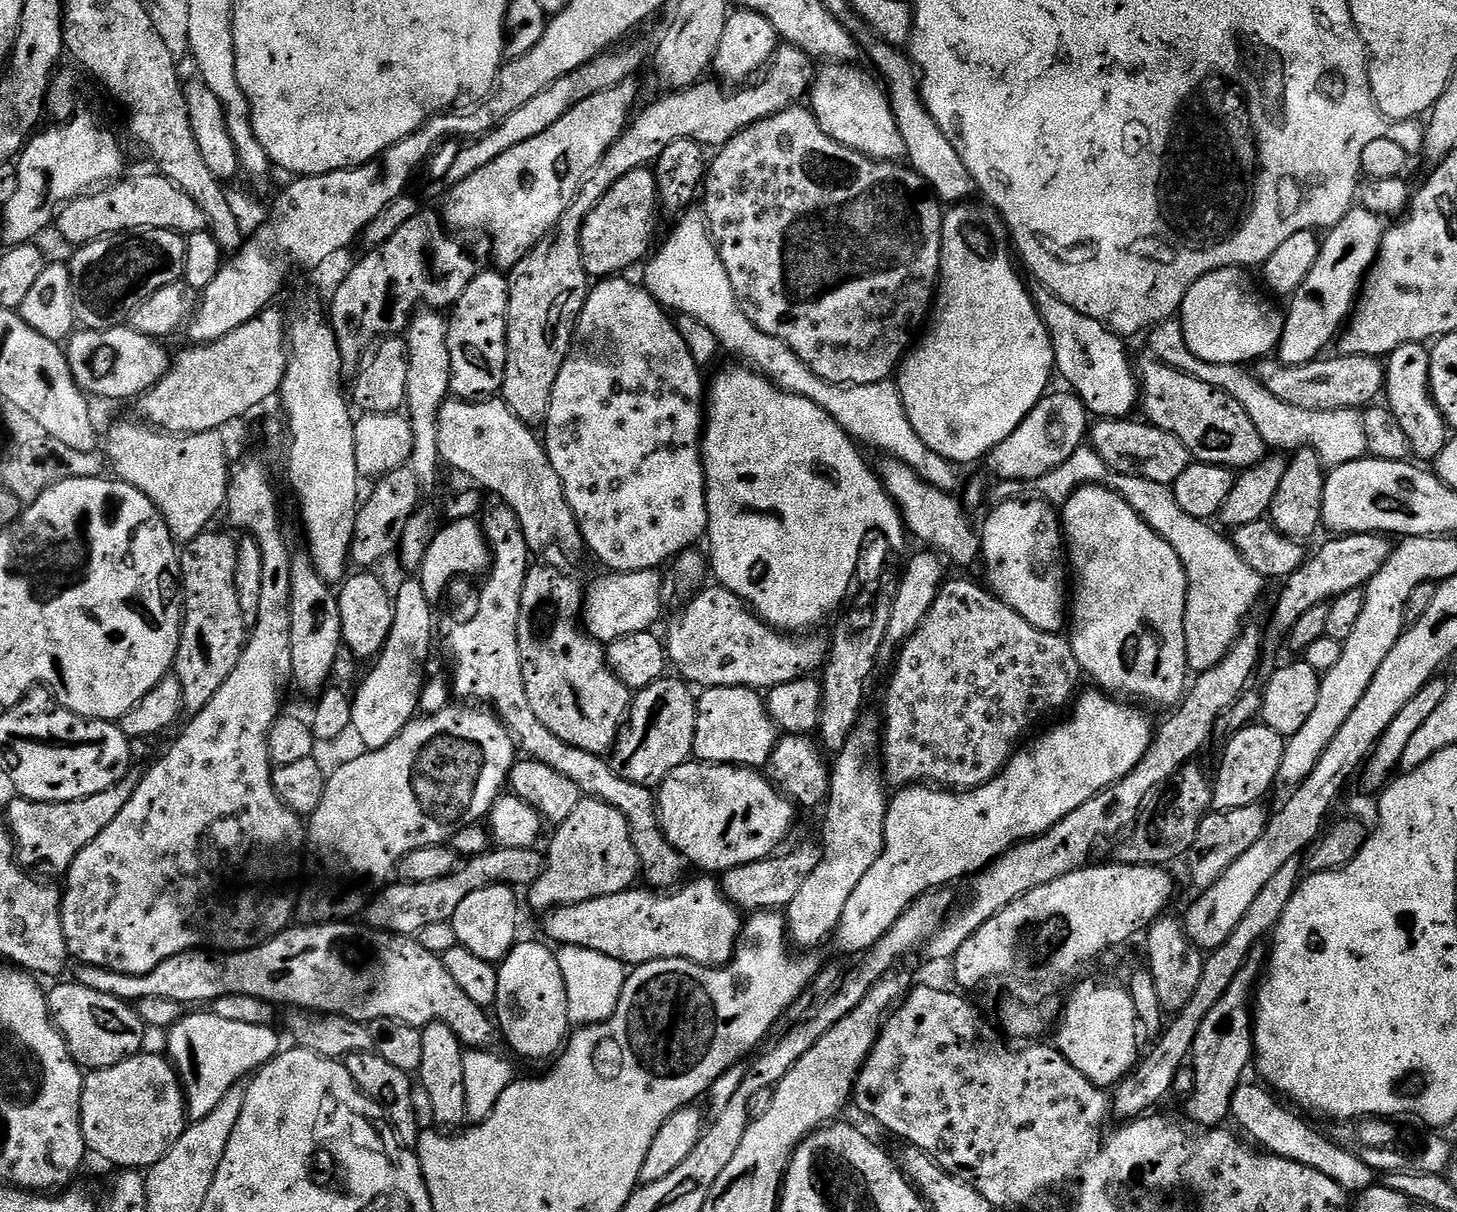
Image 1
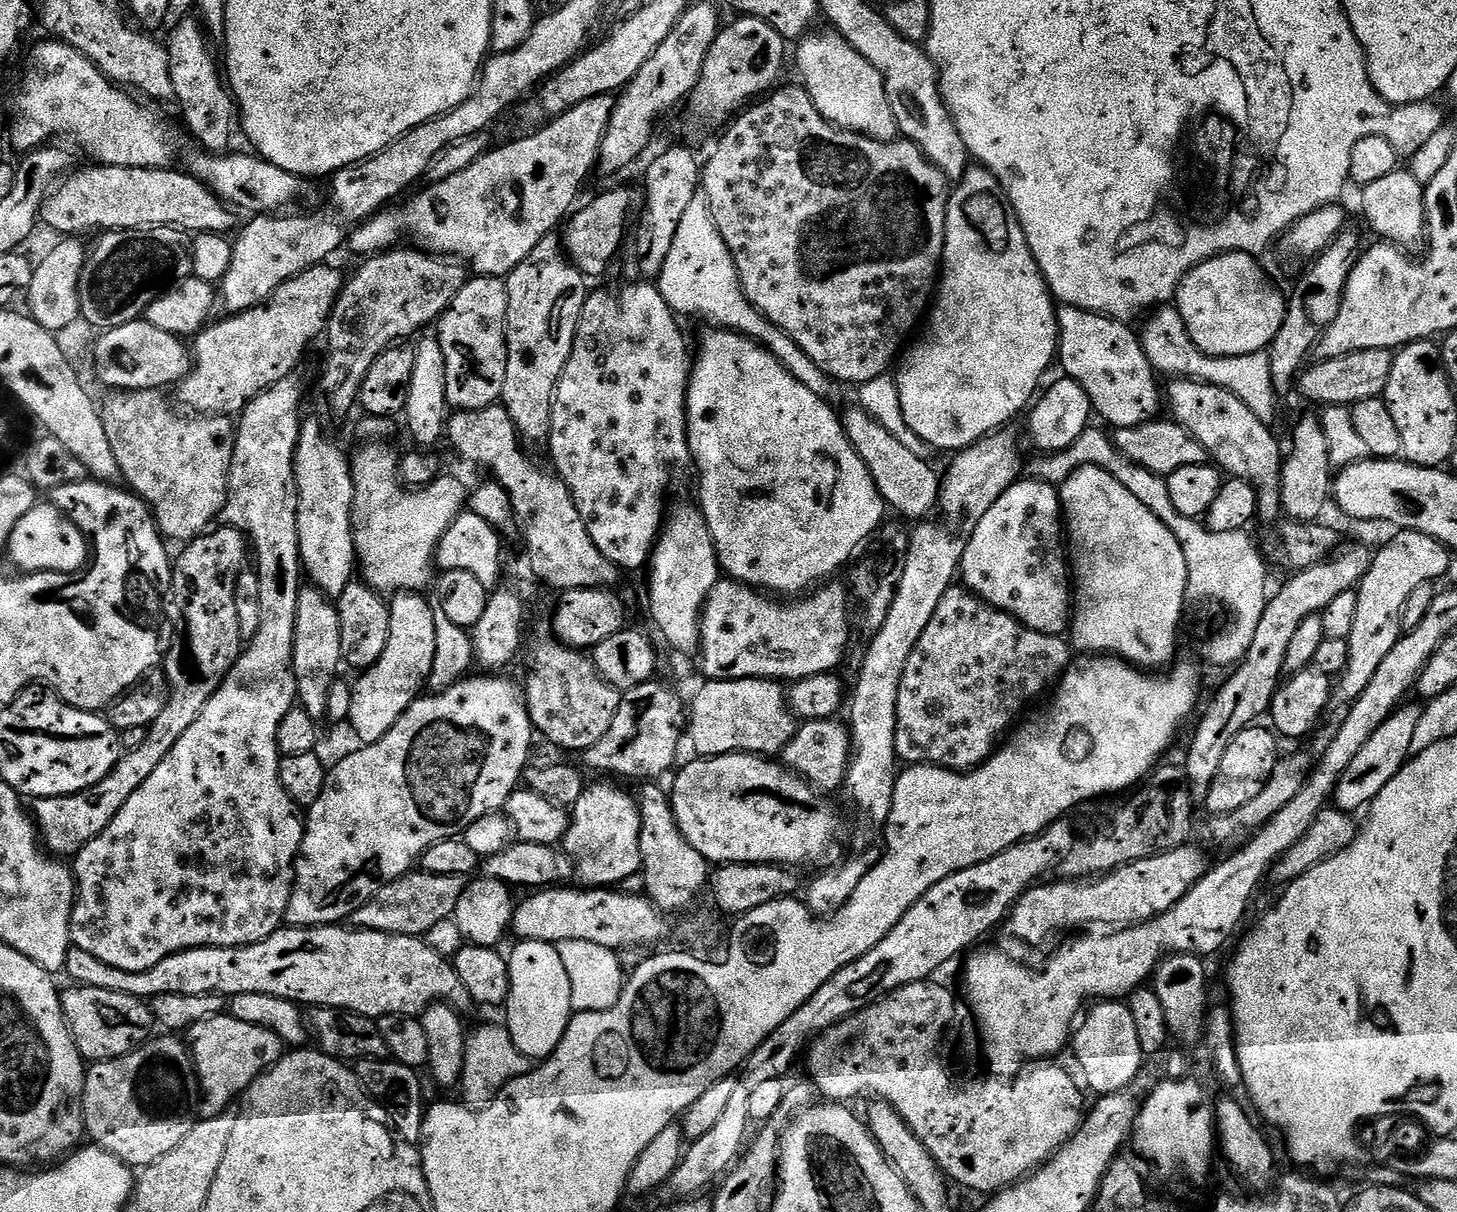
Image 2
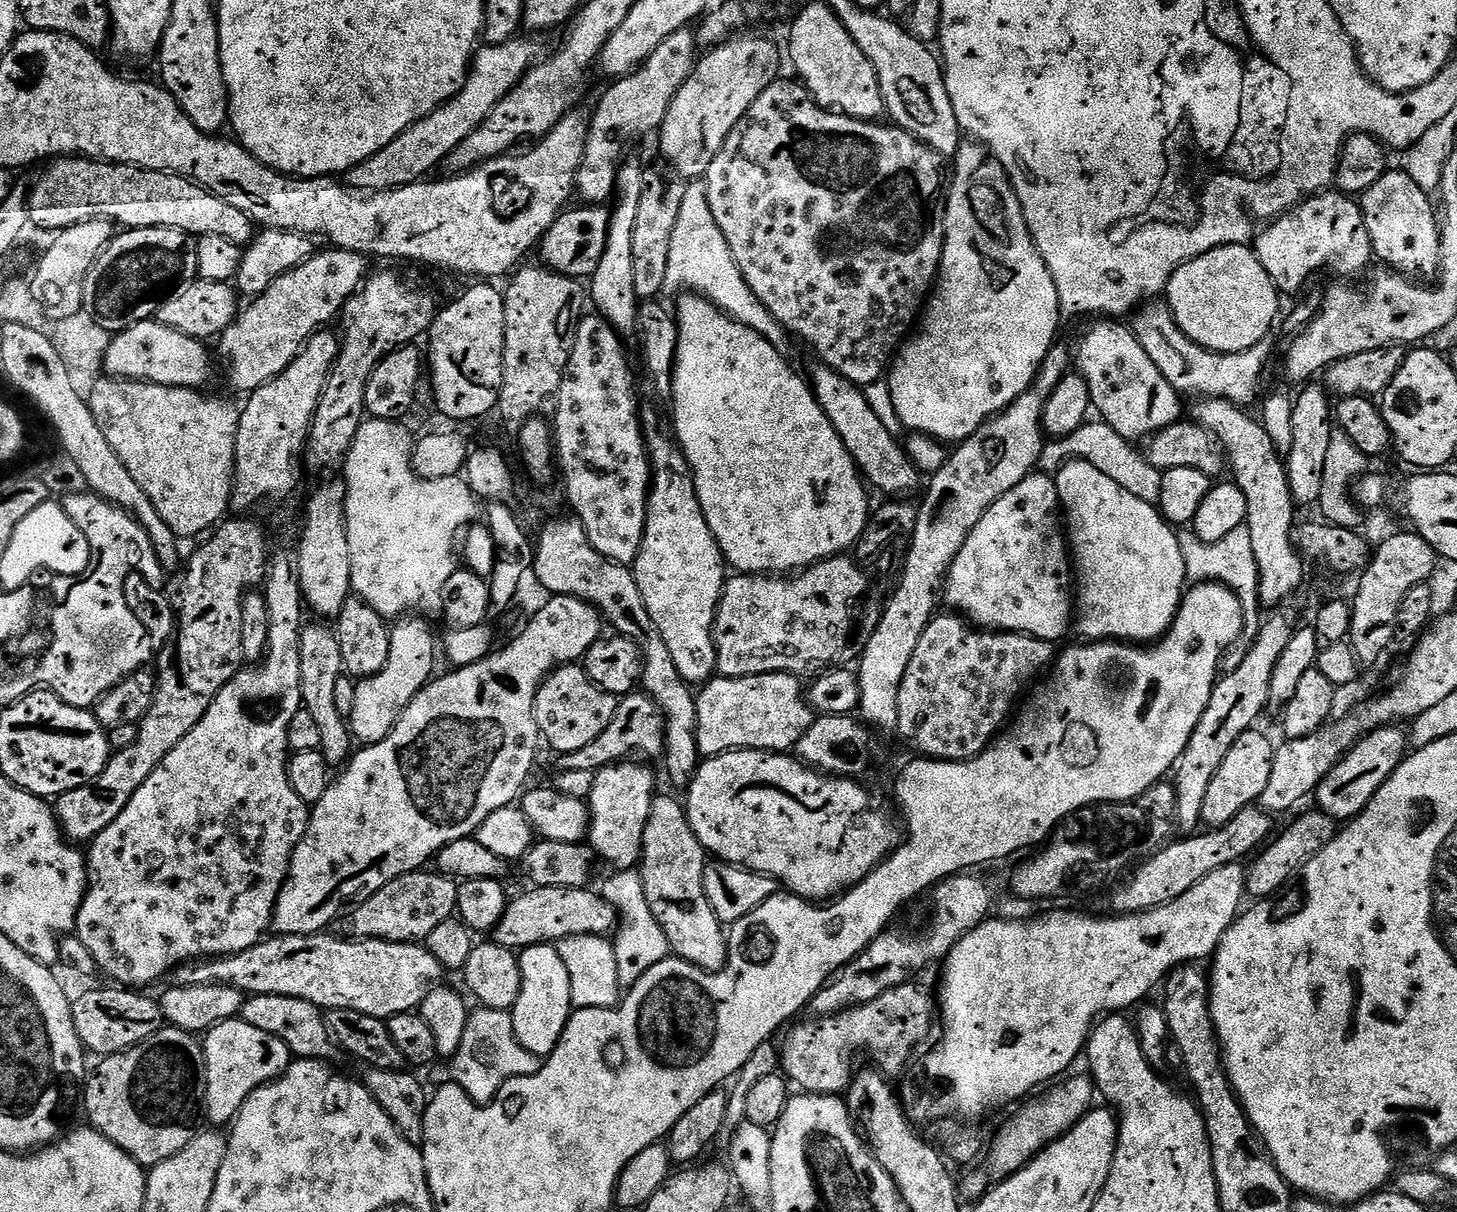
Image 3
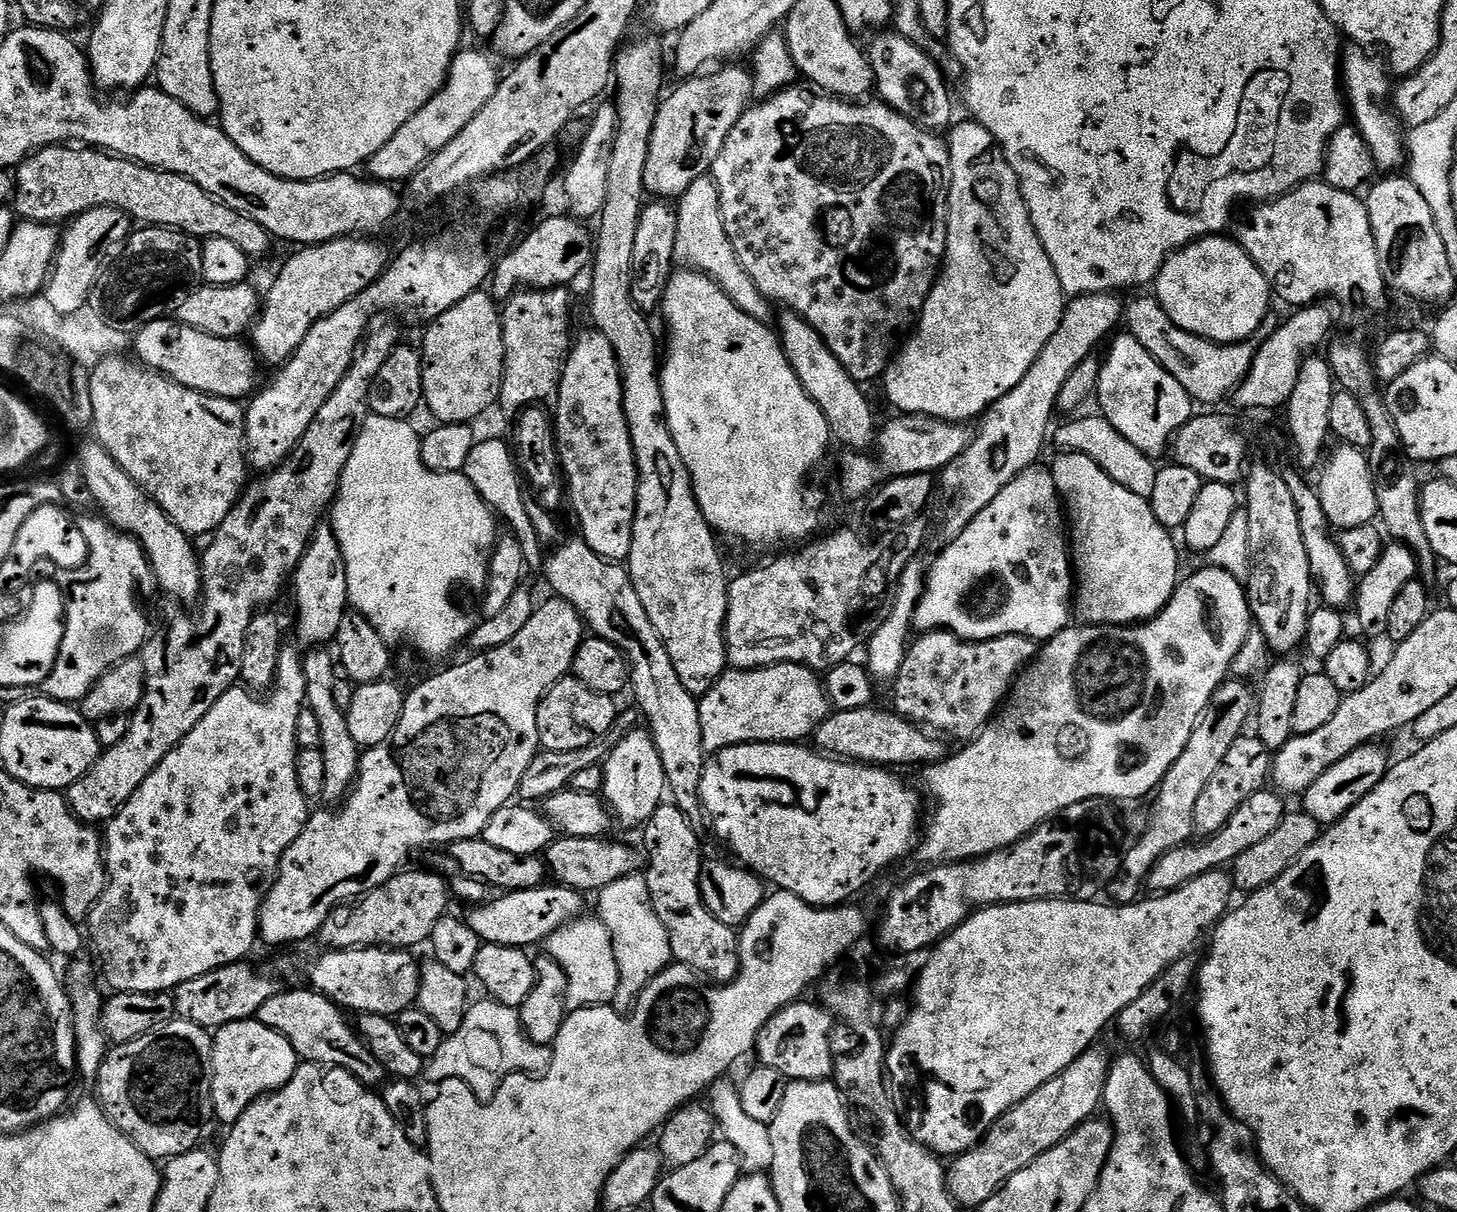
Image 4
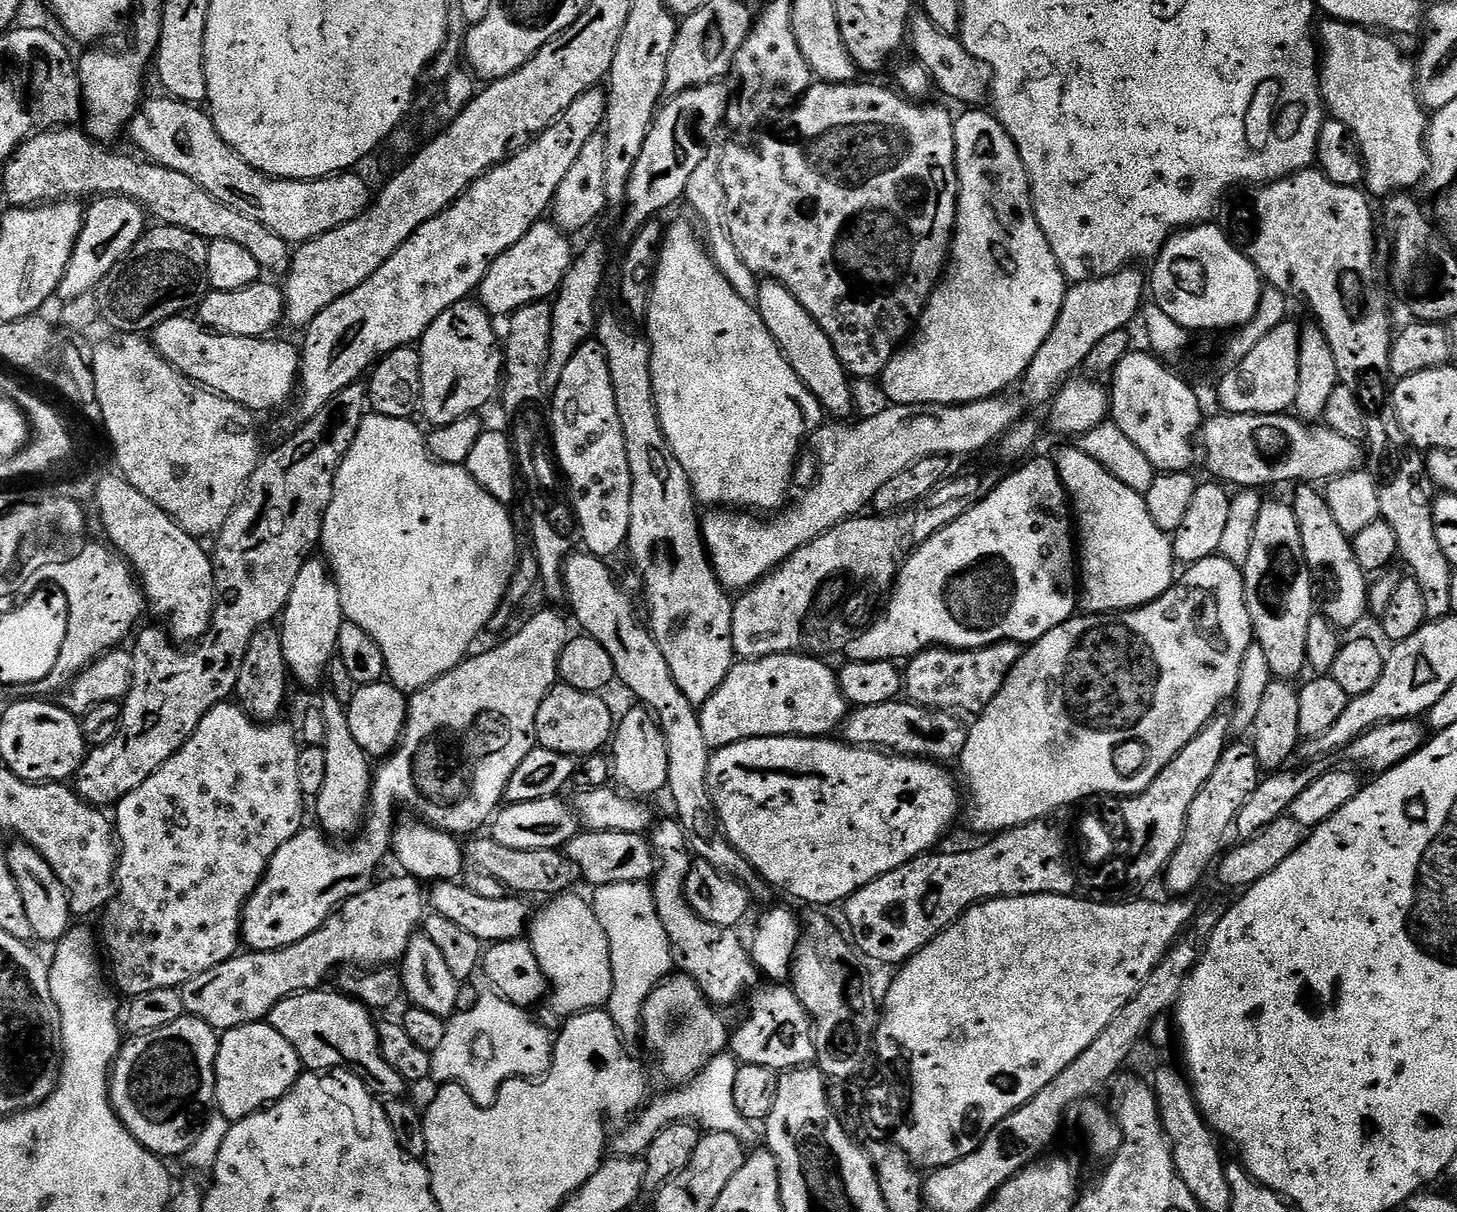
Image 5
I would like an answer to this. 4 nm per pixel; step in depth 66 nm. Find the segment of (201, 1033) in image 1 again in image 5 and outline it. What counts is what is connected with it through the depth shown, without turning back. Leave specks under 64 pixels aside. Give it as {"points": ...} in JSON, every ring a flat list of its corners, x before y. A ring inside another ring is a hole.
{"points":[[266,1022,232,1028,220,1036,216,1059,216,1103,218,1112,231,1122,244,1120,282,1099,299,1078,302,1065,294,1046]]}

